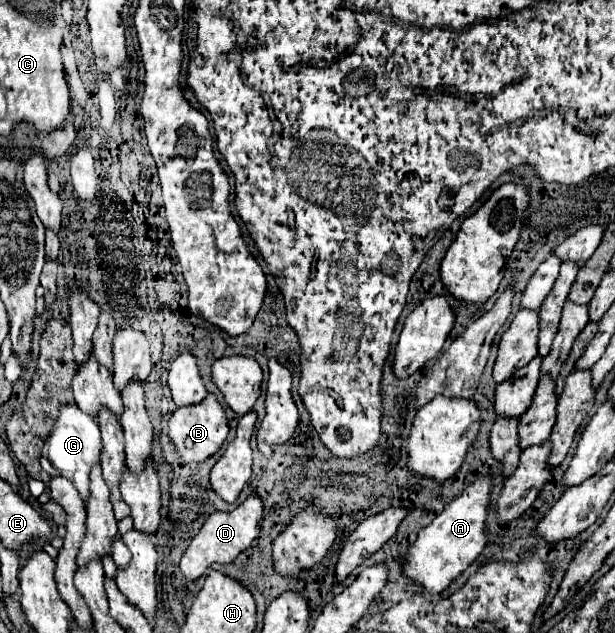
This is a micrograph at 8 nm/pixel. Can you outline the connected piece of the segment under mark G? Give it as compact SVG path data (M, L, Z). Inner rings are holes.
M68 405L62 407L60 417L56 421L54 431L50 433L42 455L46 459L52 461L52 465L74 483L74 487L78 489L78 493L82 495L82 501L86 503L86 495L88 495L88 485L90 485L90 467L100 465L98 463L98 455L102 455L102 439L98 435L98 423L82 413L76 405Z

